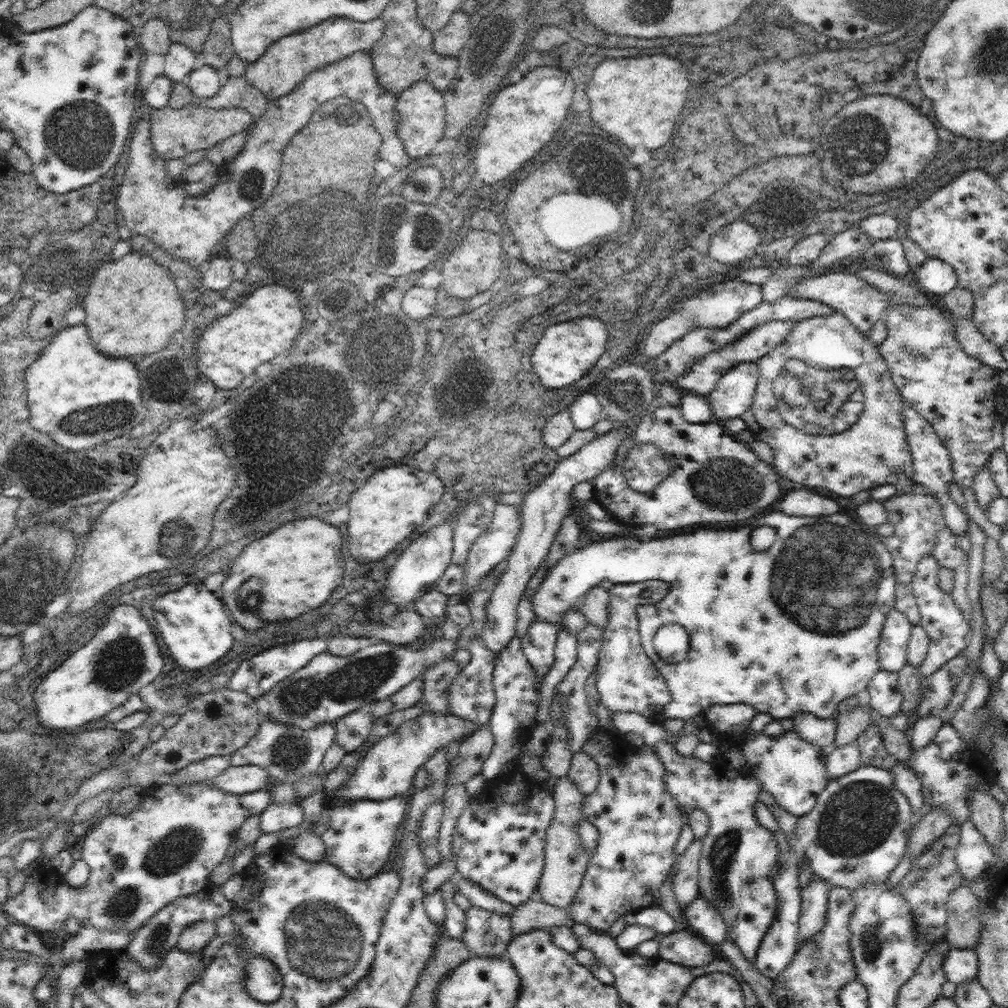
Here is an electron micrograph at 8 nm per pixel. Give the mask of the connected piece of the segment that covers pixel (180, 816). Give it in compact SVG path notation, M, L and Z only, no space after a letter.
M206 782L192 783L192 784L182 784L182 785L171 785L170 783L162 784L160 783L160 788L154 790L150 796L144 796L142 798L142 804L133 808L131 812L127 814L112 814L107 813L101 815L99 818L99 823L91 825L87 832L84 840L84 848L82 848L82 859L87 862L89 866L89 877L84 883L84 886L80 888L74 888L69 884L61 884L57 887L54 892L46 890L46 880L43 879L43 874L39 869L35 869L28 878L26 879L25 888L23 891L16 893L12 897L8 897L3 902L4 914L11 919L26 925L27 927L35 930L37 933L42 933L44 931L50 931L55 933L59 929L65 926L66 920L68 918L76 918L80 920L81 924L86 924L93 926L96 930L126 930L133 934L137 931L143 924L146 924L148 919L151 919L157 912L160 912L167 903L180 898L181 896L188 896L190 894L196 894L200 892L205 886L210 882L210 876L212 871L226 858L226 852L228 852L228 847L230 843L237 838L237 832L242 826L242 823L249 817L255 814L262 814L268 805L271 803L271 794L266 789L256 789L254 792L247 792L246 794L230 794L229 792L224 792L219 788L214 788L209 786Z

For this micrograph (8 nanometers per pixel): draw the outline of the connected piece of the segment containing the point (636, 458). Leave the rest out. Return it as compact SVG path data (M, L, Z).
M636 444L626 454L621 471L626 484L636 492L650 492L656 488L668 475L673 466L665 458L664 451L654 444Z

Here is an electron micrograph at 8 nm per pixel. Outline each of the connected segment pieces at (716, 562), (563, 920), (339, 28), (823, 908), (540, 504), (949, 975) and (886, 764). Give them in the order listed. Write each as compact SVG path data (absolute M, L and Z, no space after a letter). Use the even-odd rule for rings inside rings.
M770 512L764 518L754 518L754 522L744 524L742 528L734 530L696 530L694 534L678 534L670 538L654 538L654 540L644 541L636 538L616 538L616 540L602 540L594 544L582 545L578 550L563 556L554 568L548 571L542 584L537 588L536 594L530 600L533 602L533 611L538 621L546 621L562 625L563 616L568 609L580 604L585 594L592 590L602 580L610 580L613 584L636 583L650 579L658 579L669 584L668 594L656 604L642 605L637 609L639 620L639 633L643 649L648 658L656 665L660 671L660 676L666 680L666 686L671 694L671 702L664 708L664 719L679 719L686 721L695 718L699 713L706 712L708 706L712 704L748 704L757 713L767 713L774 720L792 719L797 713L808 712L820 719L837 719L837 707L841 700L846 700L850 696L855 696L859 692L867 689L872 678L881 669L877 646L880 642L883 624L888 613L895 608L895 588L896 579L893 574L892 559L879 536L868 534L866 526L852 516L852 514L831 514L828 516L788 516L784 512ZM759 526L771 526L777 530L774 549L759 551L752 546L751 534ZM669 623L680 624L689 634L689 653L682 662L672 664L662 660L653 645L653 636L662 625Z
M532 899L515 906L511 916L513 938L534 929L547 929L553 926L571 926L575 923L569 909L562 909L540 899Z
M380 16L368 22L346 18L326 19L298 33L283 36L273 42L258 60L248 63L245 80L262 91L269 100L278 100L292 92L307 74L330 63L338 62L358 51L370 52L371 48L383 37L384 19Z
M815 877L813 882L801 889L801 913L799 916L799 942L811 940L819 932L822 932L827 921L827 902L830 886Z
M636 424L618 426L603 435L594 437L588 444L582 446L576 453L561 458L556 468L530 492L524 496L524 502L519 507L521 514L521 531L516 539L514 548L507 556L506 568L500 574L495 589L487 604L487 619L481 639L492 652L498 653L515 637L517 627L517 606L521 596L527 589L531 576L547 558L553 540L556 538L562 519L570 512L569 497L575 484L585 480L593 480L596 475L608 468L615 461L618 447L625 438L633 434Z
M951 948L944 957L942 968L944 968L946 978L955 985L975 980L979 971L977 949Z
M871 724L858 736L858 747L862 753L862 765L868 765L878 770L885 770L888 773L896 765L896 760L892 757L884 746L884 738L880 728L876 724Z

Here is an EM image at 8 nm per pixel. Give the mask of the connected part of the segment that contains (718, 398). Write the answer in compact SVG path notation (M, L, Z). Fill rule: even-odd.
M757 361L741 362L727 370L715 384L714 390L707 395L713 420L725 422L742 416L754 400L759 379Z

